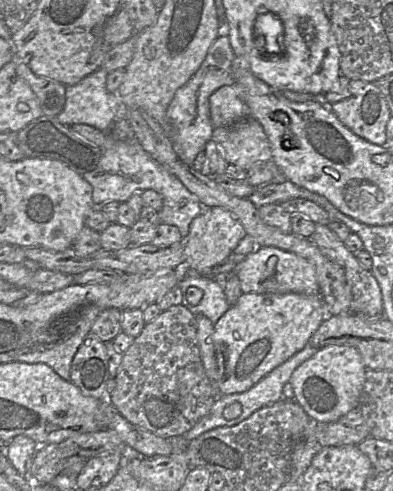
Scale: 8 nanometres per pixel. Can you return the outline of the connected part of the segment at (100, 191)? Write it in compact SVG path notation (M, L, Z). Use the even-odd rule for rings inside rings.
M135 140L115 142L111 148L102 150L97 167L83 175L93 187L92 199L95 206L106 201L126 202L134 193L152 189L163 197L162 209L158 212L162 223L176 226L183 239L190 232L190 223L202 213L203 205L199 198L167 169L157 163Z

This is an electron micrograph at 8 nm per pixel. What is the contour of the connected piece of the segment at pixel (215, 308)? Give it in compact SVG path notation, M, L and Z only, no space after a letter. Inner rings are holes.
M189 270L178 285L183 293L182 304L194 315L204 315L214 324L231 307L226 299L223 283L212 276L201 276ZM189 287L198 287L203 291L202 299L196 305L189 303L186 298L186 291Z

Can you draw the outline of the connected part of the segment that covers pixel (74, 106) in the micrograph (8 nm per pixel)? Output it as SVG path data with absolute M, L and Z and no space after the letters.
M99 68L84 77L79 83L66 86L66 103L62 112L57 116L61 124L72 126L87 124L101 131L109 131L115 120L122 116L122 105L115 93L106 89L108 72Z

